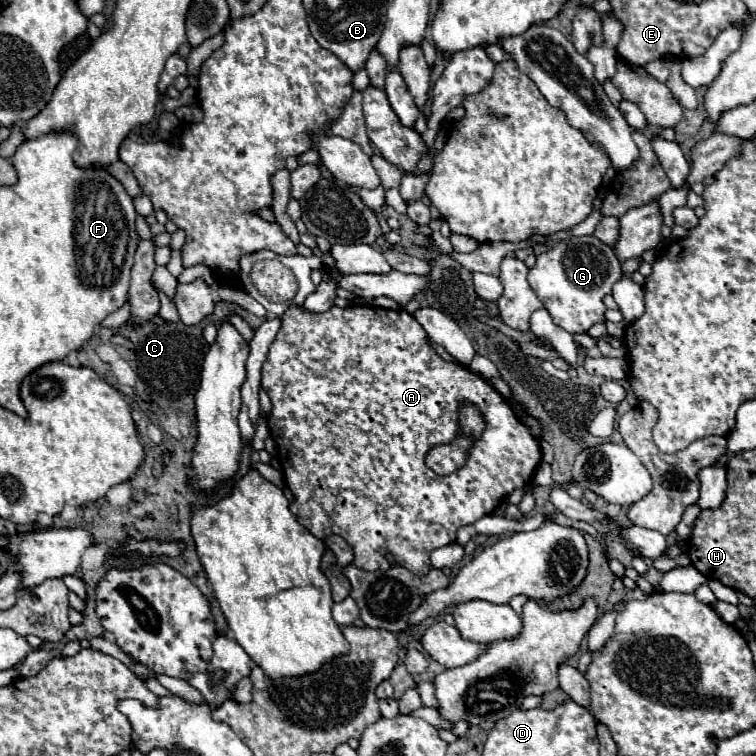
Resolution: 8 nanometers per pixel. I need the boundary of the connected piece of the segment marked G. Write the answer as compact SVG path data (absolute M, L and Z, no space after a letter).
M595 235L571 237L547 253L537 257L537 263L529 269L529 285L553 317L555 325L569 333L585 333L593 323L605 321L603 297L611 293L613 283L621 277L621 263L613 249L601 243Z

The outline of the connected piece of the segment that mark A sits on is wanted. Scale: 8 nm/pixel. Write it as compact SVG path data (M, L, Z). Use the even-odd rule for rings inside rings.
M293 305L281 315L281 321L283 321L283 325L281 325L275 341L269 347L267 361L263 363L261 389L269 395L271 405L273 405L271 413L267 415L267 425L269 425L271 439L277 445L285 483L293 493L293 503L289 507L291 507L291 513L299 519L299 523L303 527L307 527L315 537L325 539L327 535L333 535L333 533L341 535L353 549L353 557L355 557L353 565L355 567L359 567L363 571L389 569L391 563L387 561L387 553L391 553L393 563L403 565L405 569L409 569L415 575L427 575L431 569L429 555L433 549L455 543L459 527L475 523L477 519L493 513L507 499L507 495L513 489L523 487L527 481L531 481L533 471L541 463L541 449L539 449L537 439L529 433L529 429L521 423L521 419L513 411L513 405L507 403L507 399L503 399L487 379L473 373L469 367L453 363L453 361L445 361L443 357L439 357L433 351L433 347L427 345L427 333L423 333L423 327L405 309L393 311L393 309L381 309L381 307L375 309L375 307L367 307L367 305L349 305L345 309L331 307L327 313L303 313L303 309ZM467 401L469 401L469 405L475 405L481 411L481 415L485 417L485 431L473 441L469 457L461 469L457 469L451 475L437 475L433 469L429 469L425 465L425 455L433 447L453 443L459 437L459 409Z

